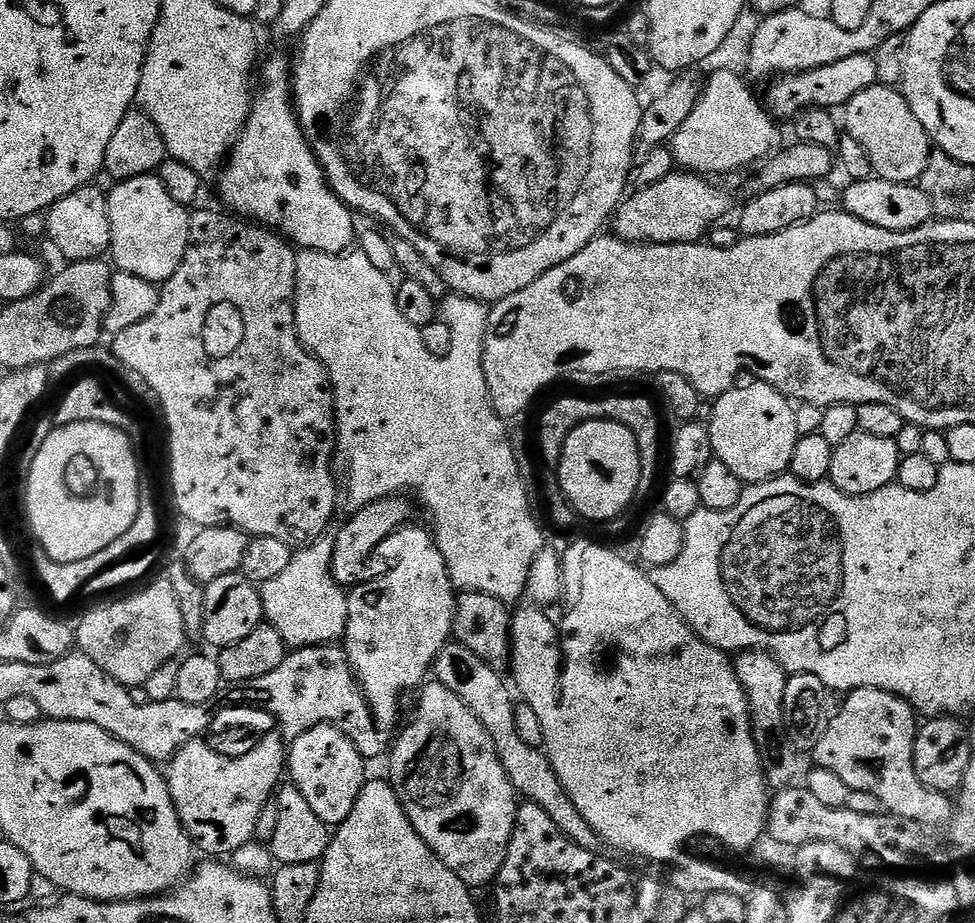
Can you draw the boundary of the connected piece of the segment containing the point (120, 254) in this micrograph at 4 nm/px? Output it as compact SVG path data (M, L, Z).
M156 174L122 180L111 186L112 192L107 193L112 235L111 263L126 274L138 274L138 278L146 278L146 282L157 286L163 285L164 281L172 277L174 270L178 270L188 249L189 209L183 204L174 202L174 198L166 194L166 186L162 186L160 177Z

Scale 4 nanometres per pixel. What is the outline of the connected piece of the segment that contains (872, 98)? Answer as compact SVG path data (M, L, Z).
M879 82L871 84L869 88L854 94L854 98L843 105L843 112L842 124L847 135L852 136L854 142L862 146L862 150L866 150L873 169L883 179L903 184L919 181L928 165L928 157L934 151L934 145L922 122L914 118L914 110L910 110L903 91Z

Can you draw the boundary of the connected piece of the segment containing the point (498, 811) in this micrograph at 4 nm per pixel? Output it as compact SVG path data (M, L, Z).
M426 684L419 689L420 701L416 704L412 721L401 730L396 744L394 740L387 753L386 776L392 789L398 794L398 802L406 810L414 830L418 830L418 834L426 842L426 846L434 850L436 857L450 870L454 870L454 874L458 874L464 884L491 885L512 837L518 793L508 781L506 770L482 722L474 718L462 698L458 698L458 694L441 684Z

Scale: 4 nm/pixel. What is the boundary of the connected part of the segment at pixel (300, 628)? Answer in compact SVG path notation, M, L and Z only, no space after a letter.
M328 534L301 547L280 574L259 585L264 620L282 634L289 649L308 648L341 639L348 617L348 592L332 577L332 542Z

